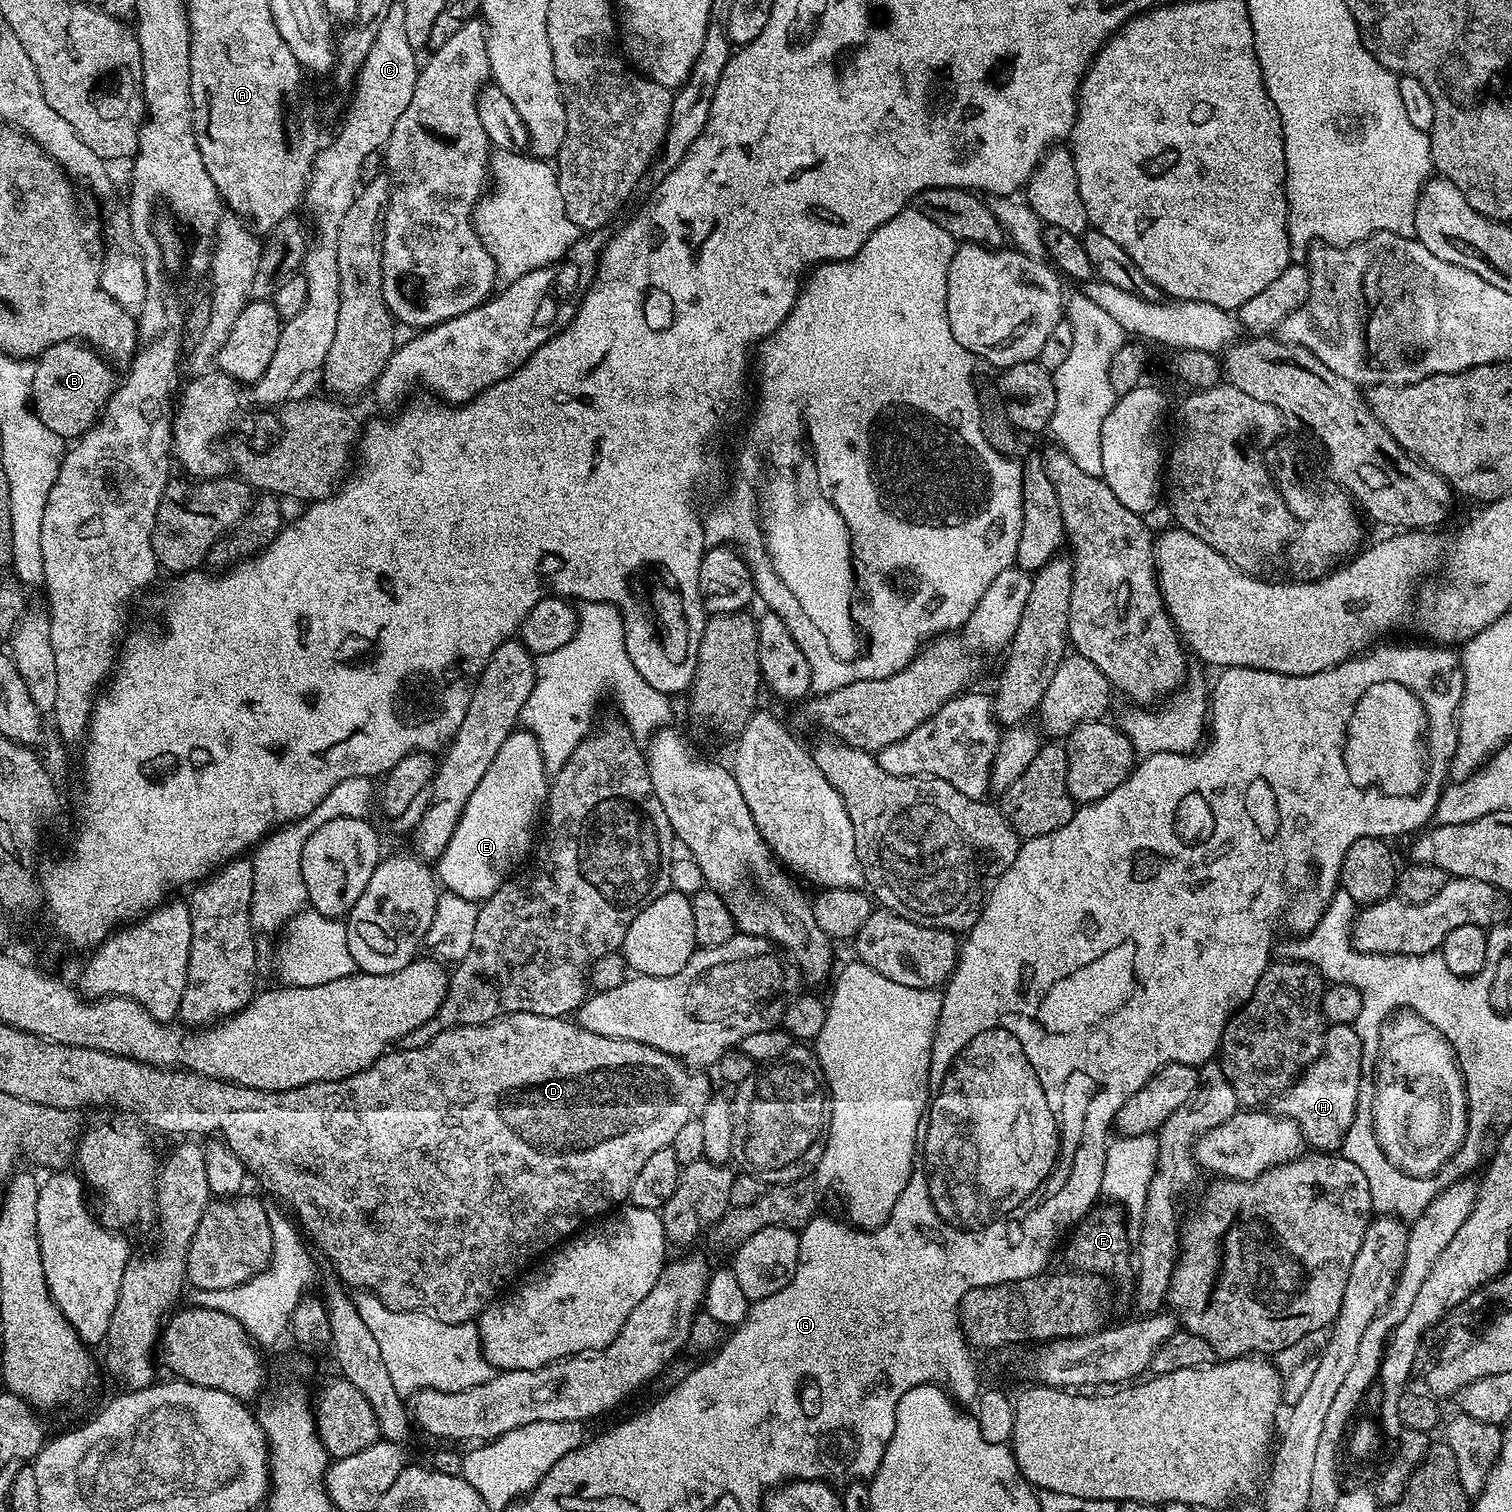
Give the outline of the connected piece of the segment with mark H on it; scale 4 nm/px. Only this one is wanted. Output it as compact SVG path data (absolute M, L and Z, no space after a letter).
M1331 1025L1320 1057L1301 1072L1285 1092L1271 1101L1271 1111L1300 1125L1300 1133L1313 1149L1339 1153L1344 1147L1346 1130L1350 1130L1350 1122L1354 1122L1363 1053L1362 1042L1353 1025Z

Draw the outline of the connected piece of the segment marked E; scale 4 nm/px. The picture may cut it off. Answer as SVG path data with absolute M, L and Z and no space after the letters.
M517 730L510 733L506 742L502 742L502 750L494 754L494 762L490 762L490 770L482 774L482 782L474 786L474 794L470 794L470 802L466 802L466 810L462 810L462 818L454 830L454 838L450 838L446 850L439 858L439 883L447 891L467 900L483 902L490 899L503 886L504 881L529 859L534 848L532 835L535 832L537 835L538 825L546 808L549 787L550 773L544 766L542 750L531 732Z

